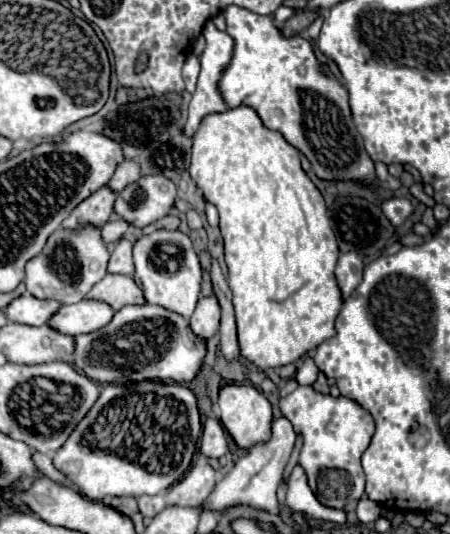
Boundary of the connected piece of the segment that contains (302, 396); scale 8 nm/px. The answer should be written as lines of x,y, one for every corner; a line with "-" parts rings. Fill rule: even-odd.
299,386
293,394
281,398
281,412
305,438
299,462
307,472
311,490
315,492
317,500
325,506
341,508
345,512
355,510
359,498
365,492
361,454
369,446
375,432
371,414
345,396
325,396
315,392
311,386

